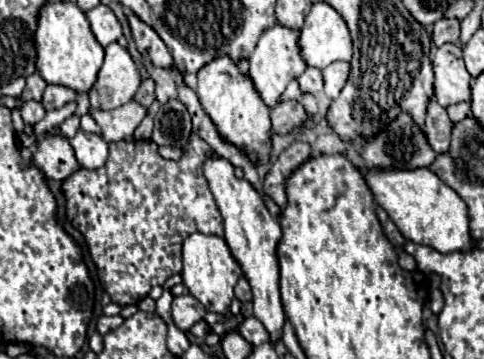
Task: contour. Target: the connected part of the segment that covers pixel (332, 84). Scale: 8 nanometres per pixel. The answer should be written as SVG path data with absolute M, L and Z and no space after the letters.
M334 62L322 70L324 74L324 94L328 98L338 98L350 76L350 62Z

